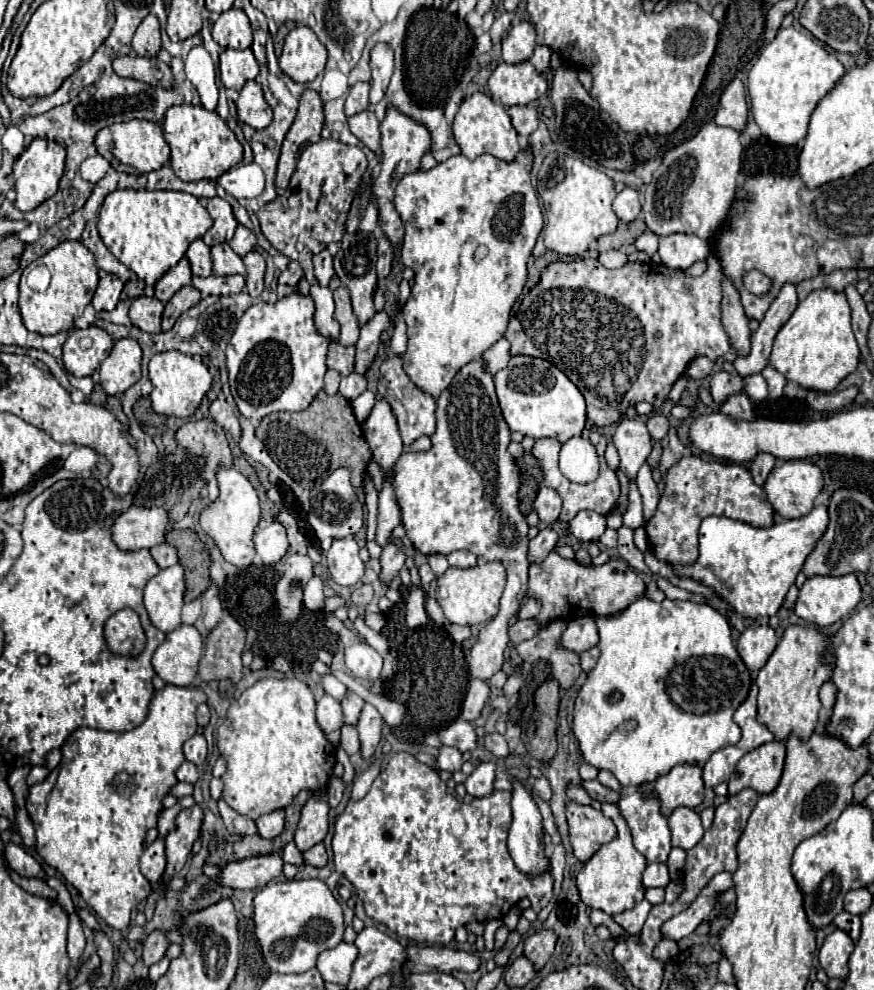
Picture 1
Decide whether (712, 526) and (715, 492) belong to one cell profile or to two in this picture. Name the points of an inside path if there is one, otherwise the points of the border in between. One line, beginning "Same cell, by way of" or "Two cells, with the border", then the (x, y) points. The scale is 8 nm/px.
Two cells, with the border (695, 562), (696, 558), (699, 558), (700, 526), (707, 517), (728, 517), (729, 519), (742, 521), (752, 526)

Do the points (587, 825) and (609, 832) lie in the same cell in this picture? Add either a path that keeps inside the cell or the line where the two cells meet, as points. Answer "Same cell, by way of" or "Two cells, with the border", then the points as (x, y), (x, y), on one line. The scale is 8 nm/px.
Same cell, by way of (607, 825)

